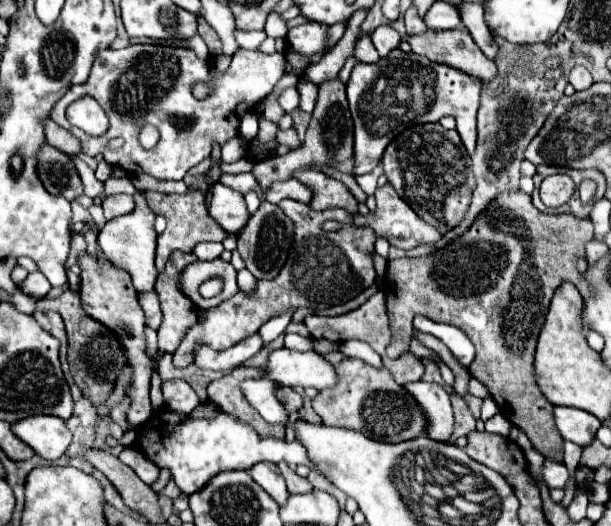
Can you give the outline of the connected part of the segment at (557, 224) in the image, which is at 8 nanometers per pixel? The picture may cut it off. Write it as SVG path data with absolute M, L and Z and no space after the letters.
M519 191L499 193L483 213L475 219L475 223L447 247L425 255L425 257L405 257L393 259L387 265L387 285L383 287L387 297L387 315L391 325L391 345L386 348L389 357L399 357L409 350L411 342L411 321L415 315L429 315L429 319L443 319L445 323L457 325L465 331L471 343L477 349L477 357L469 369L469 373L479 379L489 395L499 405L499 411L519 427L533 447L545 455L555 457L555 461L563 459L563 437L555 429L555 421L551 417L553 405L539 393L535 385L533 373L533 357L537 347L537 337L545 321L545 311L549 309L549 301L555 289L569 281L587 298L591 294L589 283L581 275L576 266L576 258L585 256L585 243L593 237L591 219L577 219L571 215L545 215L533 203L531 195Z

